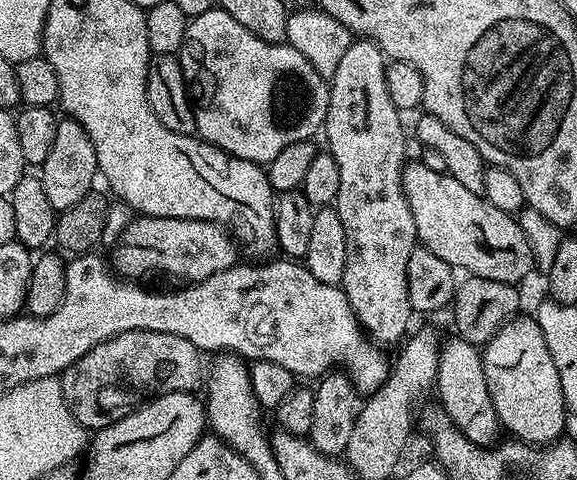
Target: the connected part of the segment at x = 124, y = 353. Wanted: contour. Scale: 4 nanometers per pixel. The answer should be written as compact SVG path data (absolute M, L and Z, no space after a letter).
M124 331L96 345L86 355L76 360L71 367L61 372L62 392L68 409L76 417L76 421L87 429L97 429L106 426L108 419L105 415L121 405L122 390L125 387L138 395L150 391L151 396L164 395L168 391L193 392L194 386L197 383L199 386L204 379L204 359L202 363L201 358L203 359L203 356L198 347L184 337L160 331Z

